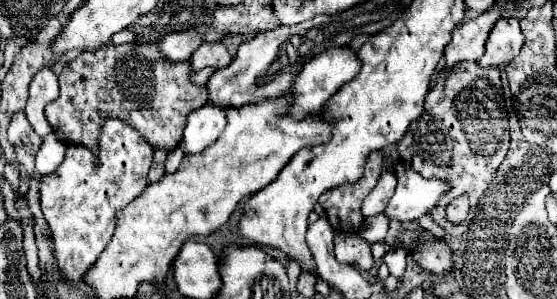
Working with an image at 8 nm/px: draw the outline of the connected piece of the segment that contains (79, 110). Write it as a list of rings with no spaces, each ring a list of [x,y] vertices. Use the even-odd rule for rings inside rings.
[[[132,42],[122,46],[108,44],[88,50],[62,68],[62,74],[58,76],[60,96],[46,106],[46,118],[62,142],[82,144],[96,152],[96,138],[104,120],[110,116],[106,110],[132,110],[136,118],[144,120],[144,138],[152,144],[152,148],[170,152],[182,142],[186,116],[208,102],[206,86],[196,86],[190,82],[192,72],[190,62],[170,62],[166,56],[162,56],[156,42]],[[136,70],[146,70],[148,74],[148,104],[132,102],[128,98],[128,94],[134,90],[138,74]]]

